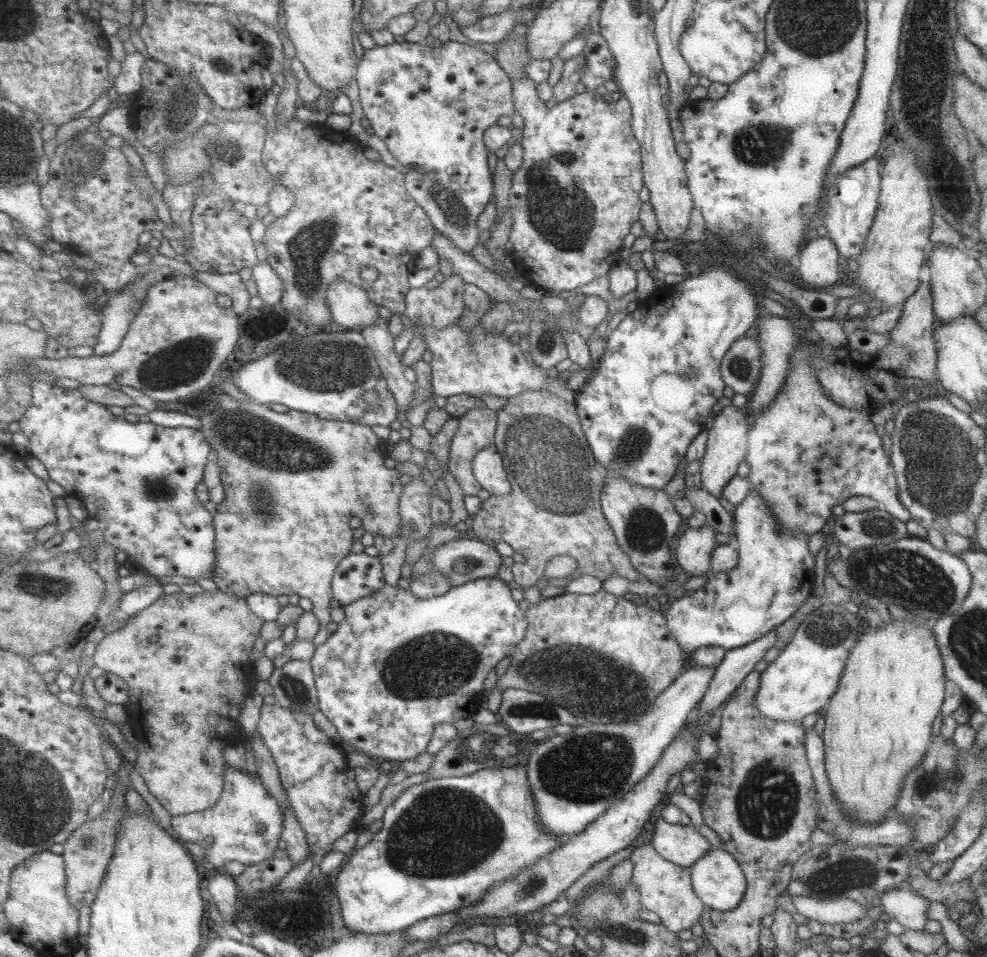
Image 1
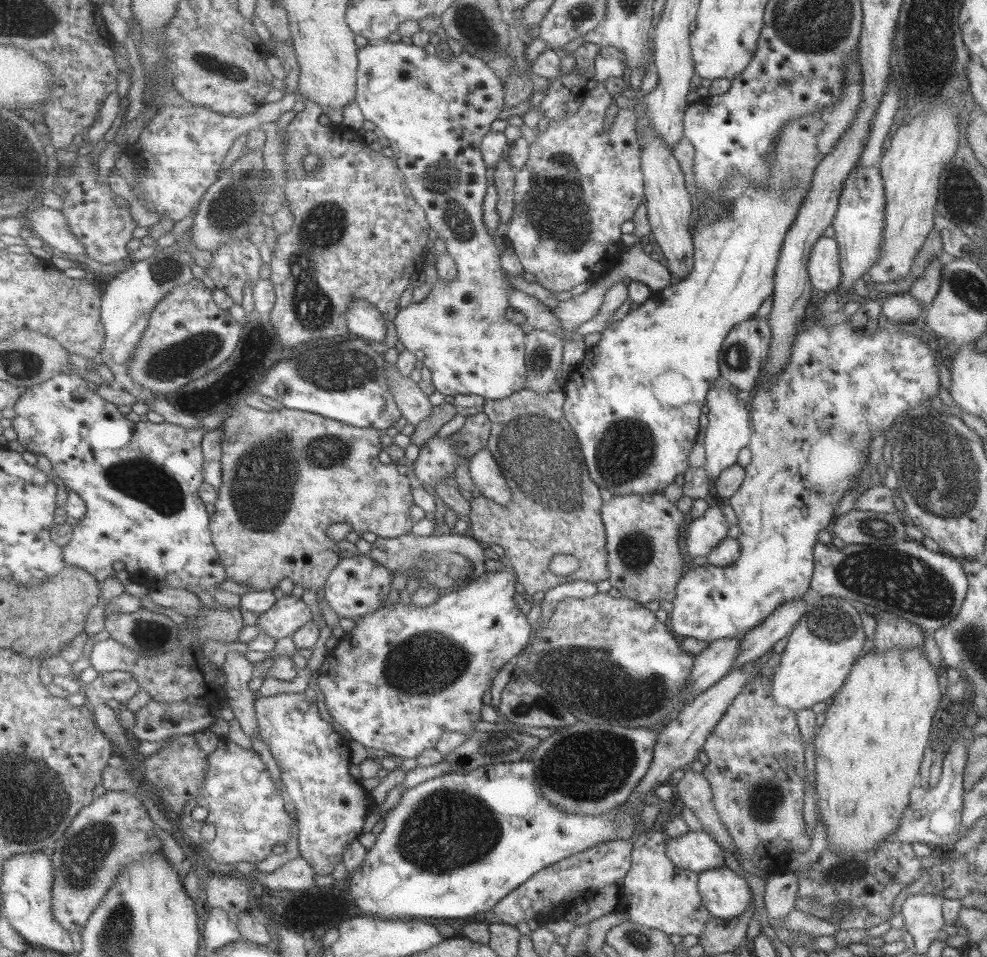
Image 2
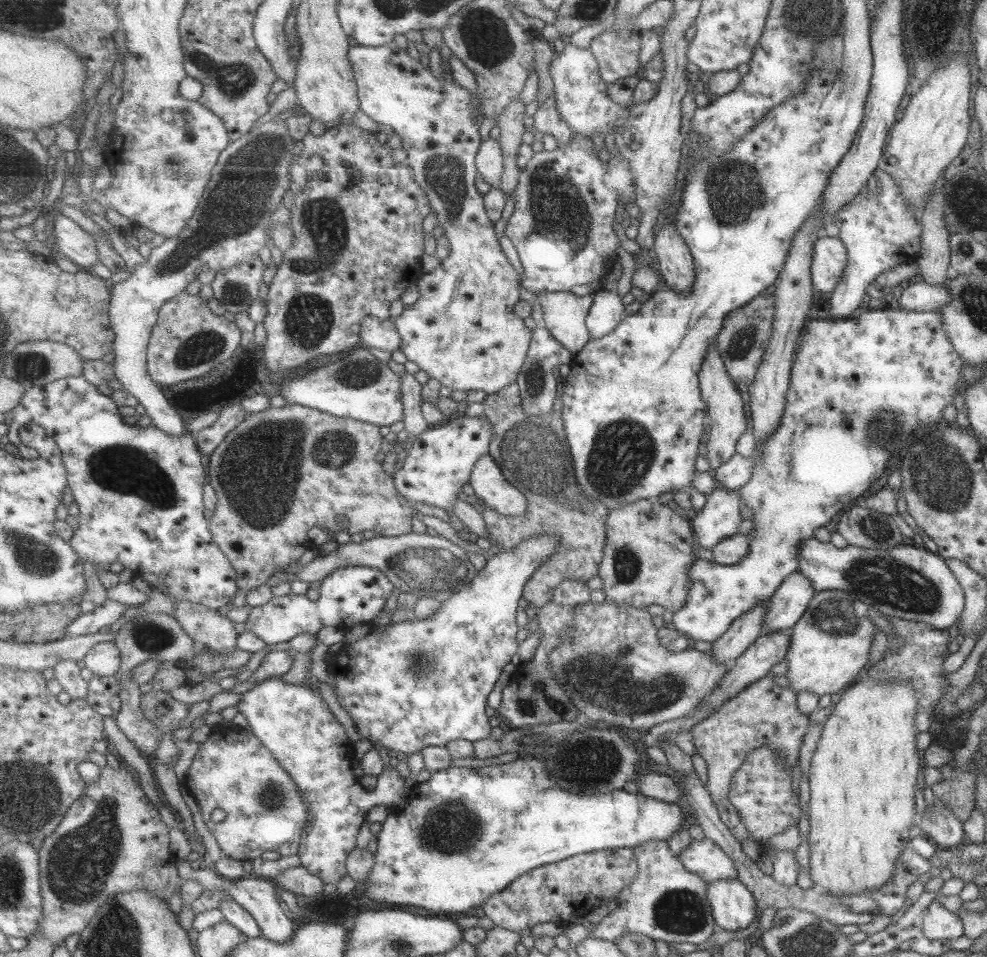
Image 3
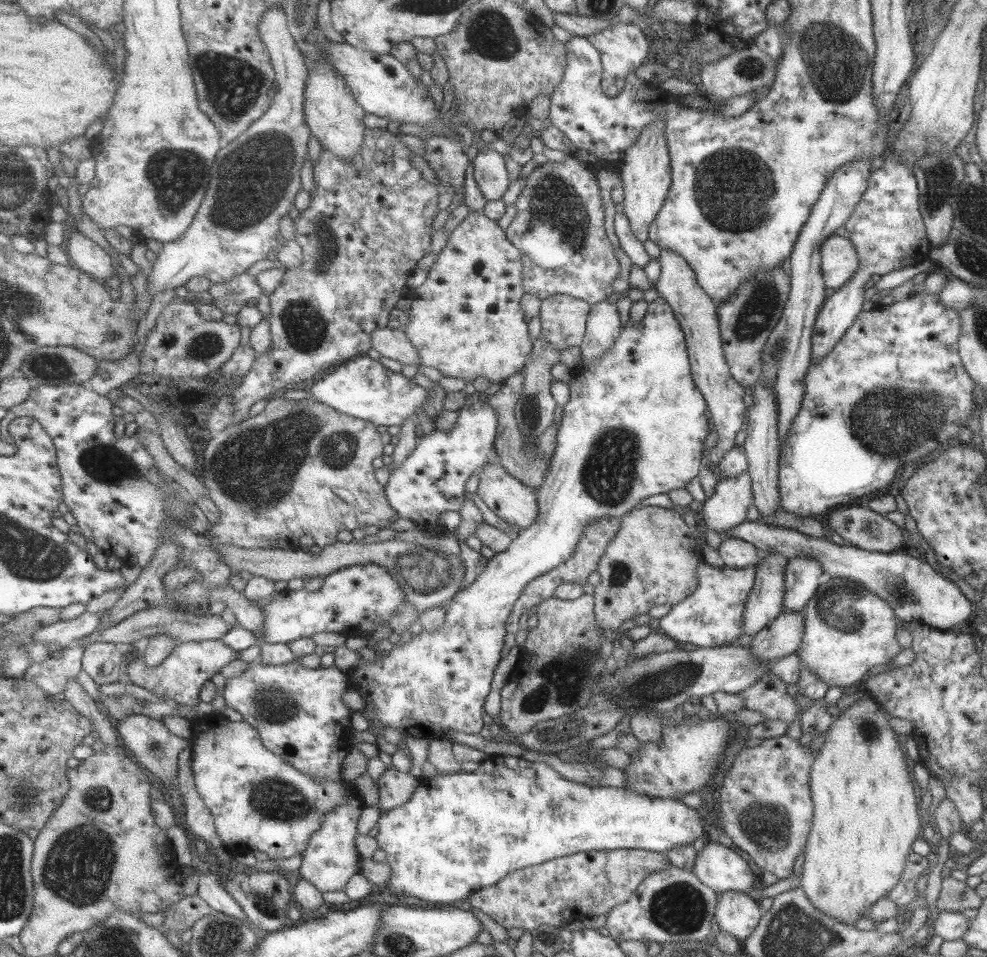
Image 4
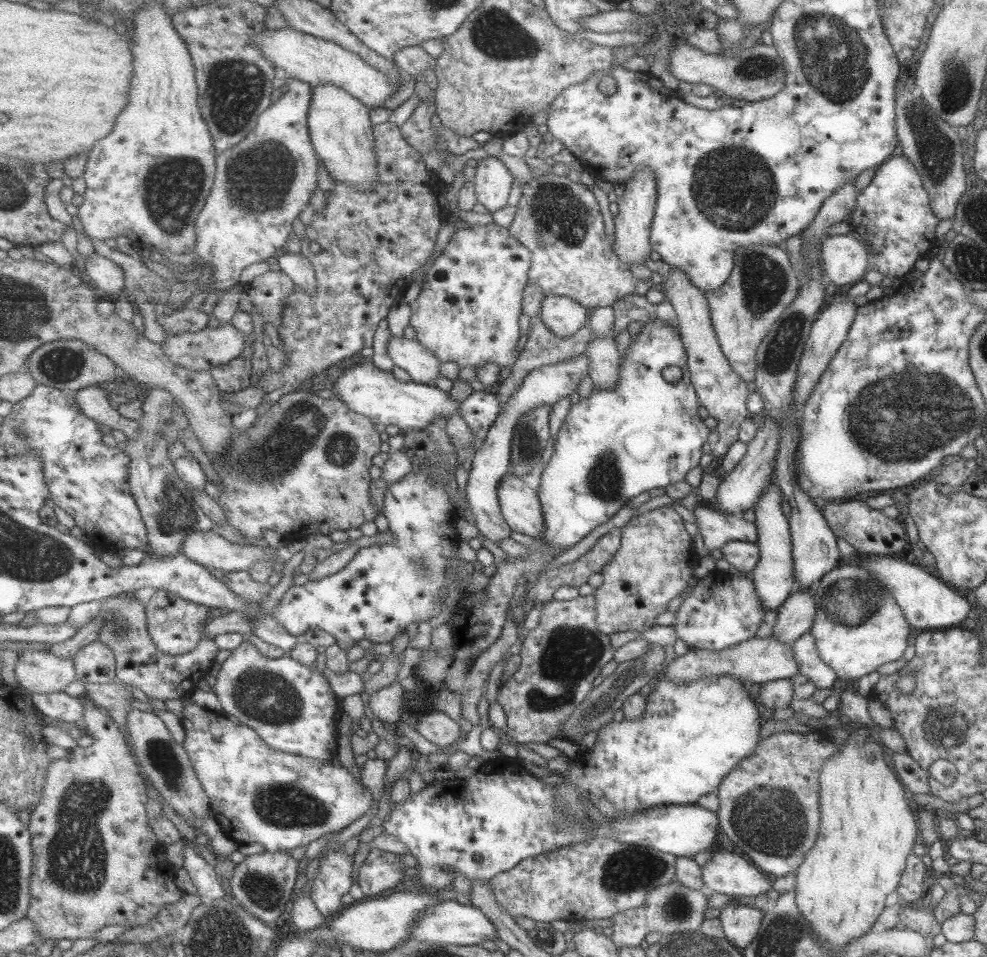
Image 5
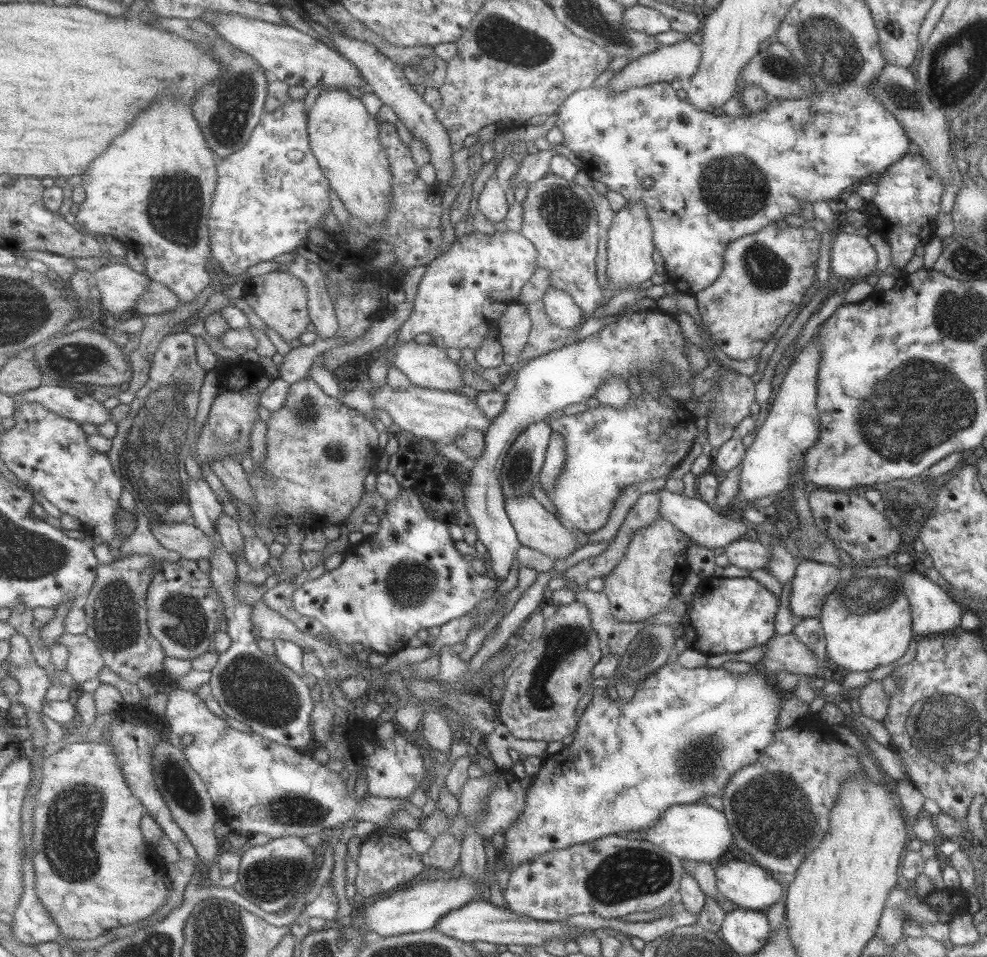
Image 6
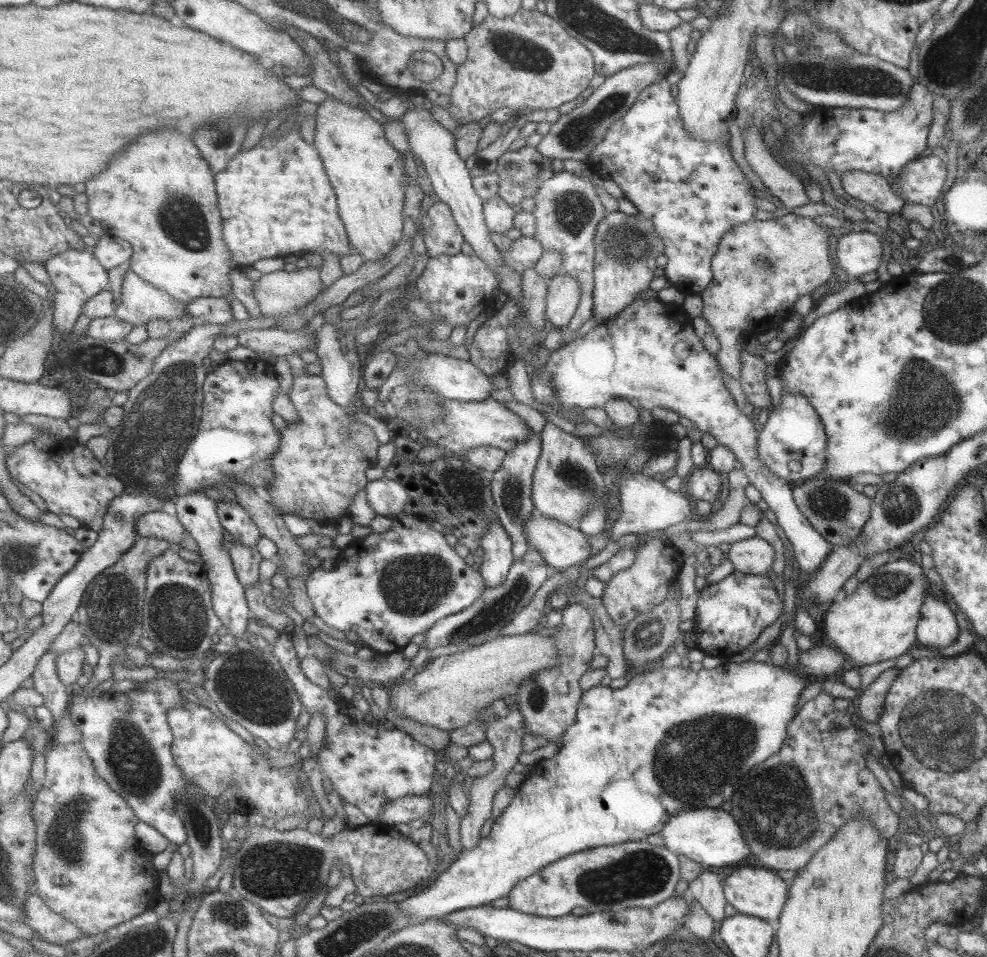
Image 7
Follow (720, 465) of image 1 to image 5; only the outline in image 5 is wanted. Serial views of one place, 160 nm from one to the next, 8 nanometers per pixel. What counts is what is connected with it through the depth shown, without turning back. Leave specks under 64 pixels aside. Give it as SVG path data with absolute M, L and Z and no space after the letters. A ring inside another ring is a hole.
M671 268L669 277L661 285L665 291L664 300L673 307L675 312L678 334L686 352L692 387L698 402L708 412L709 422L714 424L711 454L713 457L722 458L731 444L737 441L741 422L751 417L745 407L750 391L745 385L746 382L733 372L731 365L721 352L702 290L693 286L686 274L678 268Z

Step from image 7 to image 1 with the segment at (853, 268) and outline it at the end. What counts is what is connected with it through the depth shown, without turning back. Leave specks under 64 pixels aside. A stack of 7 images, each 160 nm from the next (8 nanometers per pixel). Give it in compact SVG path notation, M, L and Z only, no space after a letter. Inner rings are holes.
M811 238L801 247L799 267L794 273L797 278L811 286L831 286L838 283L838 253L833 242L824 238Z

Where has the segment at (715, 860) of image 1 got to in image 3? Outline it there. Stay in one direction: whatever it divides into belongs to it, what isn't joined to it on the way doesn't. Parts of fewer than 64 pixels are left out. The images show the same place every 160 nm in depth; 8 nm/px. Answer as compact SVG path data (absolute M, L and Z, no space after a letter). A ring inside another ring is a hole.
M737 877L707 882L706 897L716 928L735 932L757 920L755 899Z

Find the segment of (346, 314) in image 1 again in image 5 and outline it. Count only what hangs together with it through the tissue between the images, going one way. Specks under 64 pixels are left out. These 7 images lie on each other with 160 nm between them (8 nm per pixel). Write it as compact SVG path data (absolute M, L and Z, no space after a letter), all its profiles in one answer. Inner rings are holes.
M394 336L389 341L388 351L396 366L404 369L411 381L432 385L441 376L443 361L417 339Z

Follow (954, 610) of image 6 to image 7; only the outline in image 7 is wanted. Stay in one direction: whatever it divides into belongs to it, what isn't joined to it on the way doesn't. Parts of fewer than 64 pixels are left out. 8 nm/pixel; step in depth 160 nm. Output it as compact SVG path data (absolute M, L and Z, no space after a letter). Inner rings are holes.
M934 589L928 594L920 608L920 617L916 626L916 642L918 646L943 648L955 642L957 622L951 608Z

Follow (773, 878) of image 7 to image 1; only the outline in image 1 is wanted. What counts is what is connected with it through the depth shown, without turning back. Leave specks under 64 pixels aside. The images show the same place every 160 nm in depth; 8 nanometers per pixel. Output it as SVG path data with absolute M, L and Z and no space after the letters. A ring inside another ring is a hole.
M661 817L650 842L661 858L683 868L690 868L713 847L692 824L669 824Z

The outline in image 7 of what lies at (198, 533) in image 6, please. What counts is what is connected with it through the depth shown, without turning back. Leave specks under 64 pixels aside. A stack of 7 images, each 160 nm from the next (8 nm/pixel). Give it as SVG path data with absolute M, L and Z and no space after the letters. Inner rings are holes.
M163 511L148 512L137 517L136 529L141 537L169 539L174 548L187 533L184 524L176 514L171 515Z

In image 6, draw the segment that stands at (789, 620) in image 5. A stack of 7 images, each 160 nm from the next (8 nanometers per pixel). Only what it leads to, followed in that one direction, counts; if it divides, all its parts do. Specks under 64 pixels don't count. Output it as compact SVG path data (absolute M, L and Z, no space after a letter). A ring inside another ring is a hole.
M799 559L791 578L788 599L791 615L801 619L817 618L825 597L836 589L842 575L841 569L836 565Z

